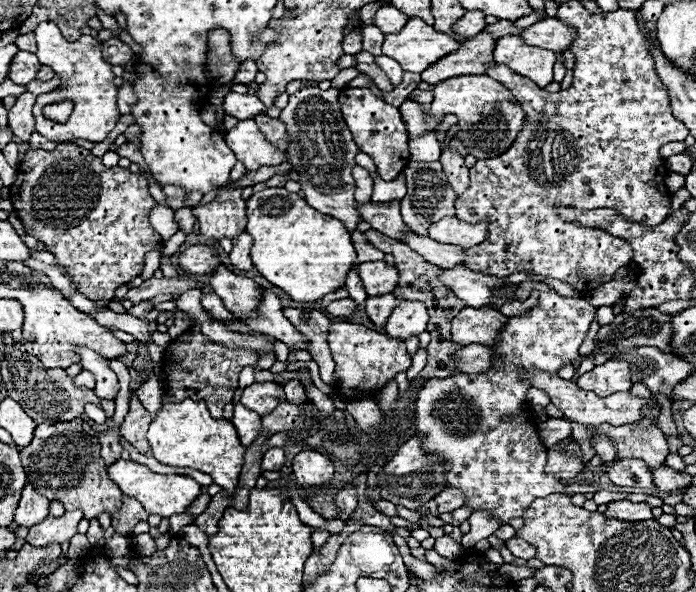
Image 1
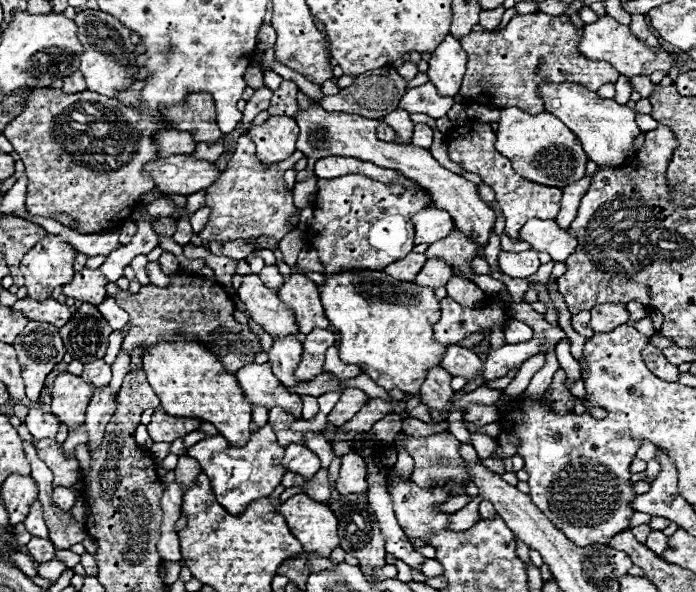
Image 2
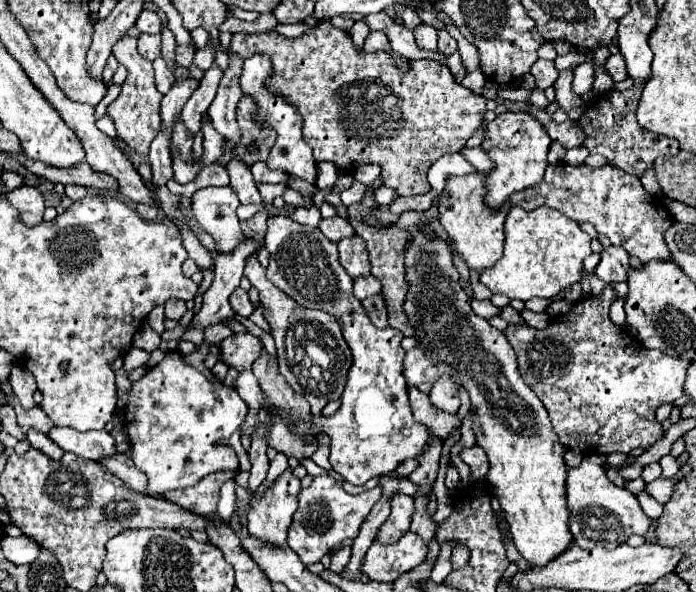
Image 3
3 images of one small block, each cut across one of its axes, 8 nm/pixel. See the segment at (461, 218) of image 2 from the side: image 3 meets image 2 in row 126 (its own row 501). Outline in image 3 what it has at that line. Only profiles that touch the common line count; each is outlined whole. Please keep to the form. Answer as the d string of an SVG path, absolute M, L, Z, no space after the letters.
M328 474L316 476L312 486L300 490L300 494L298 494L300 506L288 528L288 546L300 556L300 560L306 566L320 562L320 558L324 554L328 554L332 548L340 546L340 542L344 538L352 538L352 540L356 538L360 524L364 522L364 518L372 510L372 506L380 500L380 496L382 496L380 486L354 496L354 494L344 492L344 488L332 476L328 476Z

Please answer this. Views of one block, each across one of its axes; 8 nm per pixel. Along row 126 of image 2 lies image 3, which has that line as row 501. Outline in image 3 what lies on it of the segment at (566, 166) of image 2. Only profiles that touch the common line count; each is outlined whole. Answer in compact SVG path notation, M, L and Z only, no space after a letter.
M430 208L426 212L404 212L400 214L400 222L396 226L412 232L412 244L406 250L406 274L408 274L408 296L404 302L404 310L408 312L410 324L416 328L416 346L406 352L404 358L404 376L408 386L418 386L420 382L436 382L440 376L450 374L460 380L460 384L468 390L472 400L472 430L476 434L476 444L484 448L490 460L488 470L488 486L490 492L498 498L510 534L516 550L530 566L542 566L548 564L548 560L554 560L568 544L572 544L572 532L568 532L568 506L564 500L564 484L566 484L566 472L568 466L564 462L566 448L556 438L556 432L550 424L548 412L540 398L524 384L520 378L516 356L512 352L512 346L508 346L508 340L504 334L488 324L486 318L480 318L472 312L468 296L464 294L460 286L458 270L452 264L452 254L448 250L448 244L438 240L428 240L420 232L420 220L430 224L430 218L436 218L438 210Z

